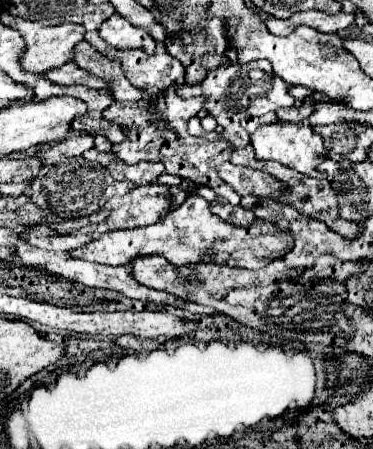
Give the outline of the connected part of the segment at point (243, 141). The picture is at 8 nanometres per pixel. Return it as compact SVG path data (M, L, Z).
M232 49L226 51L226 57L230 59L228 65L208 71L206 79L198 85L192 85L192 87L180 85L178 95L180 97L194 97L194 95L208 97L206 109L218 121L218 125L224 127L222 137L228 139L234 149L240 149L240 147L246 147L250 143L248 131L240 125L240 121L246 115L264 115L268 111L280 109L280 107L292 107L296 103L296 99L288 93L290 85L284 83L282 79L276 79L276 75L272 75L272 63L252 61L252 63L242 65L242 63L238 63L236 53Z

